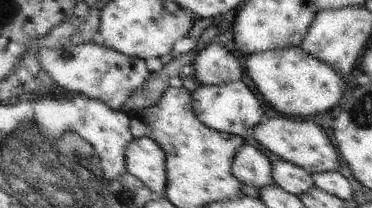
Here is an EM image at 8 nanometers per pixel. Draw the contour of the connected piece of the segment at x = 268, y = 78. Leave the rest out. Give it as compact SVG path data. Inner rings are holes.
M302 47L283 48L251 54L245 62L245 74L254 84L264 100L284 116L316 116L335 108L344 92L342 76L328 64L316 60Z

